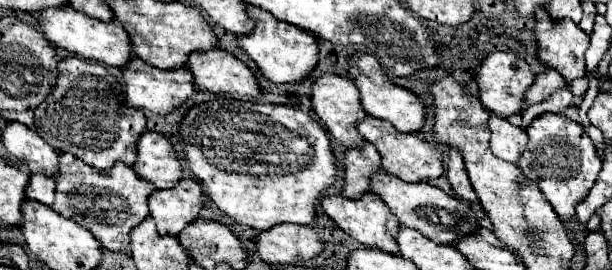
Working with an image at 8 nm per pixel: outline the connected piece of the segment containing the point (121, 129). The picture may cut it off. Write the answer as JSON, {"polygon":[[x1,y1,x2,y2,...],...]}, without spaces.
{"polygon":[[77,56,65,58,59,62,59,80,55,90,47,96,41,106,35,110,35,132,51,144,59,152,73,152,77,158,87,162,89,166,107,172,117,160,121,160,127,166,135,164,137,158,137,140,147,130,147,118,143,110,131,108,125,102,123,84,119,78,115,78,103,64,93,60,81,60]]}

